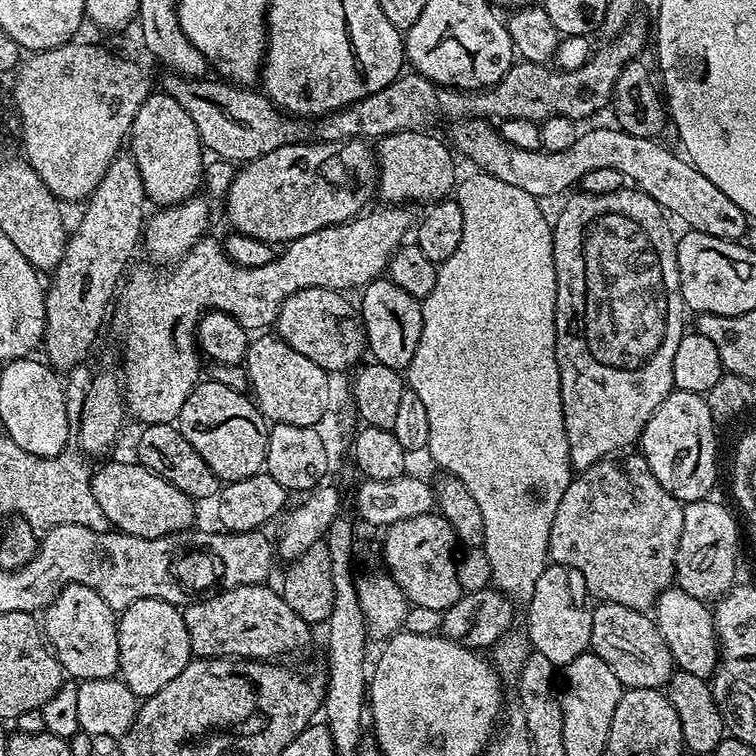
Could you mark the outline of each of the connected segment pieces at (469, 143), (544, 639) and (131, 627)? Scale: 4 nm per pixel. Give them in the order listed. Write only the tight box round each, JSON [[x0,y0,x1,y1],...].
[[451,118,750,242],[526,562,593,668],[118,598,194,698]]

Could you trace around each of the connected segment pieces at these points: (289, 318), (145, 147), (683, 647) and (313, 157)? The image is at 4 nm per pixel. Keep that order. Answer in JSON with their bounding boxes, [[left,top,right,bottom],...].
[[274,288,366,374],[130,90,206,206],[654,586,720,678],[224,139,378,246]]

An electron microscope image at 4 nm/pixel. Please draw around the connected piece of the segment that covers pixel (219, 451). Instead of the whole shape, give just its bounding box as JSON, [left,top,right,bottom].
[178,378,270,482]

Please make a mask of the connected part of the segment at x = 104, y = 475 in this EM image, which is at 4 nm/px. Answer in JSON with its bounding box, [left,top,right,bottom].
[91,460,197,538]

